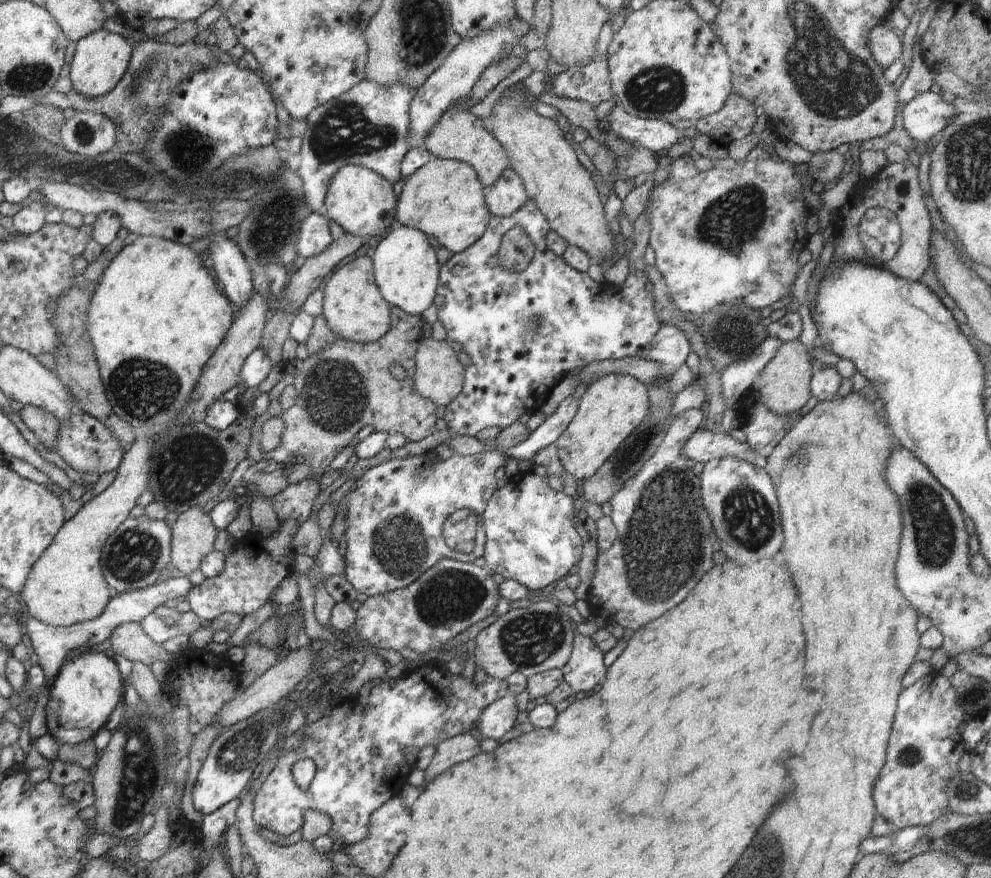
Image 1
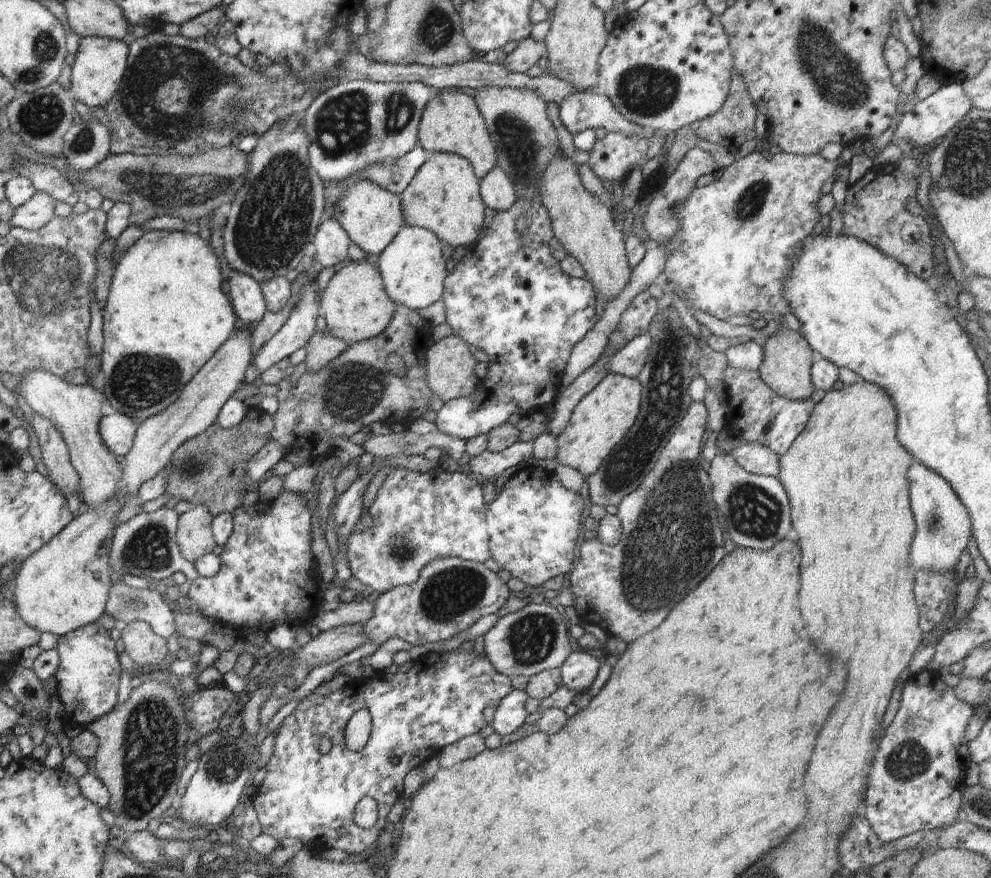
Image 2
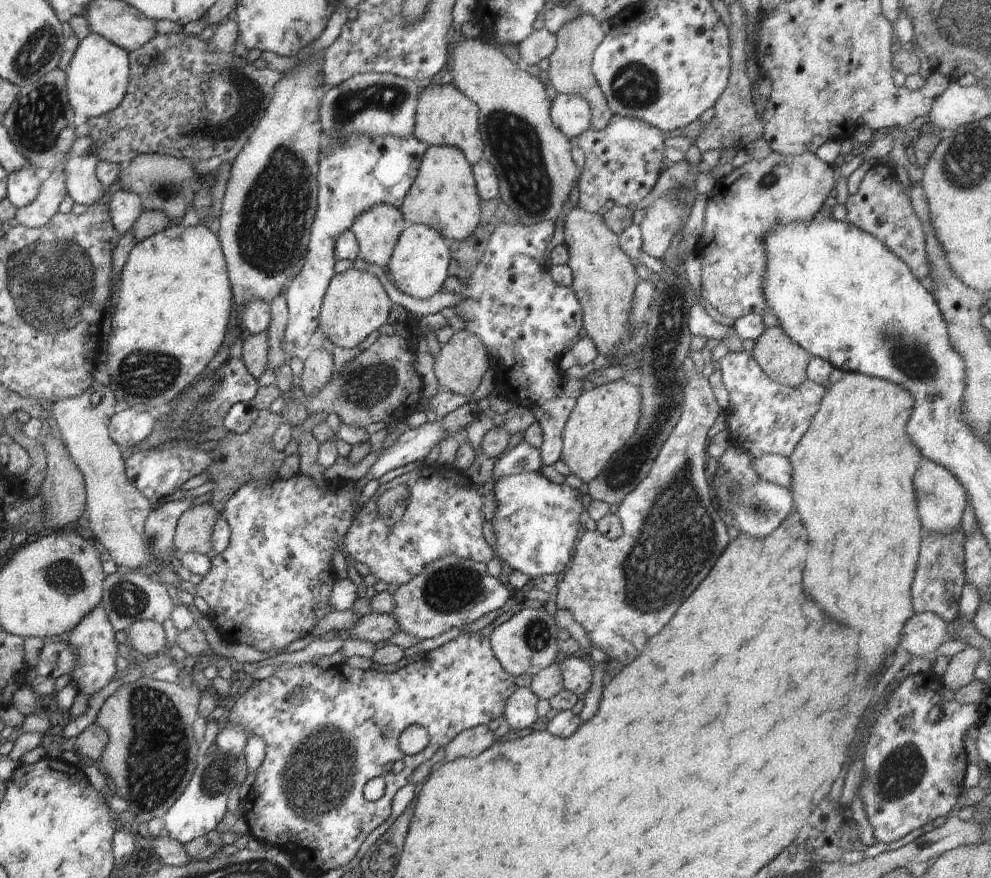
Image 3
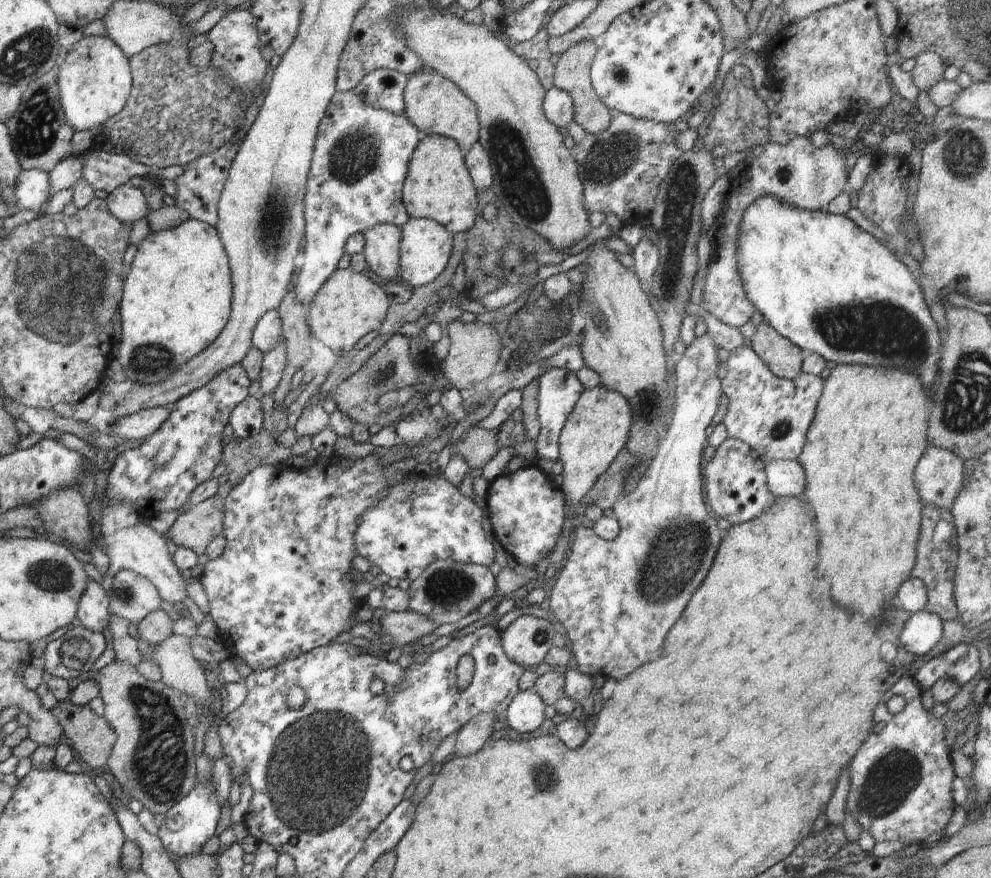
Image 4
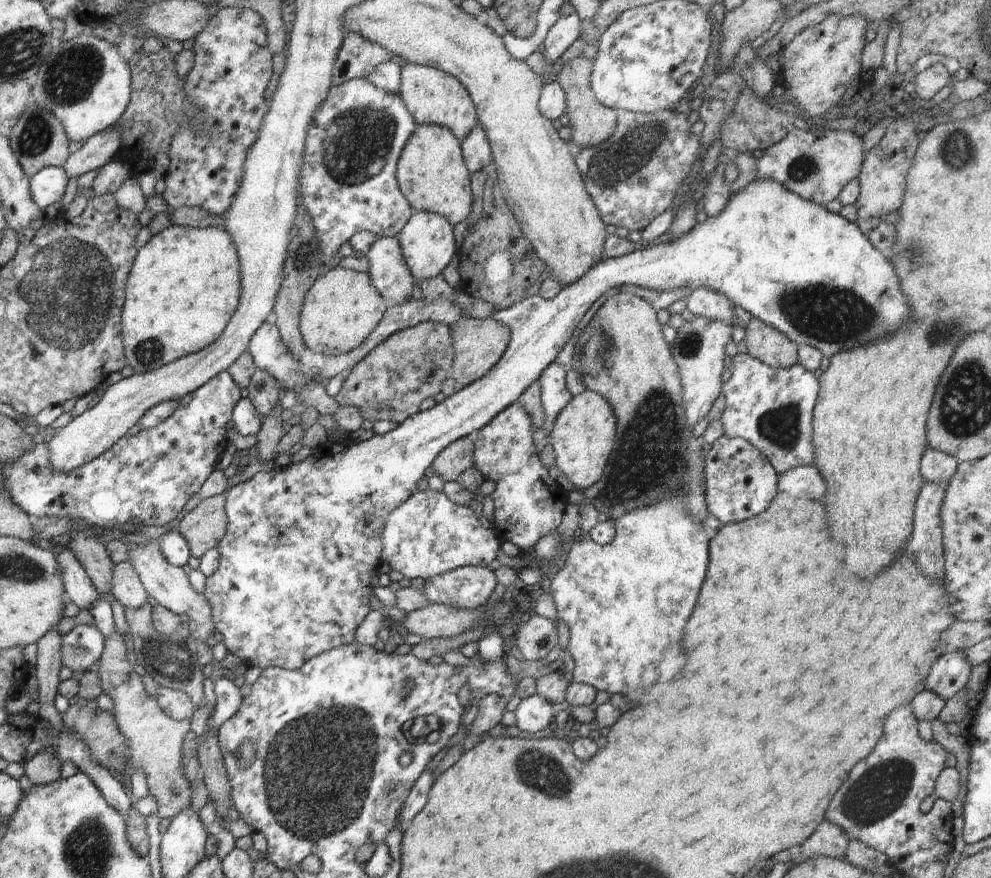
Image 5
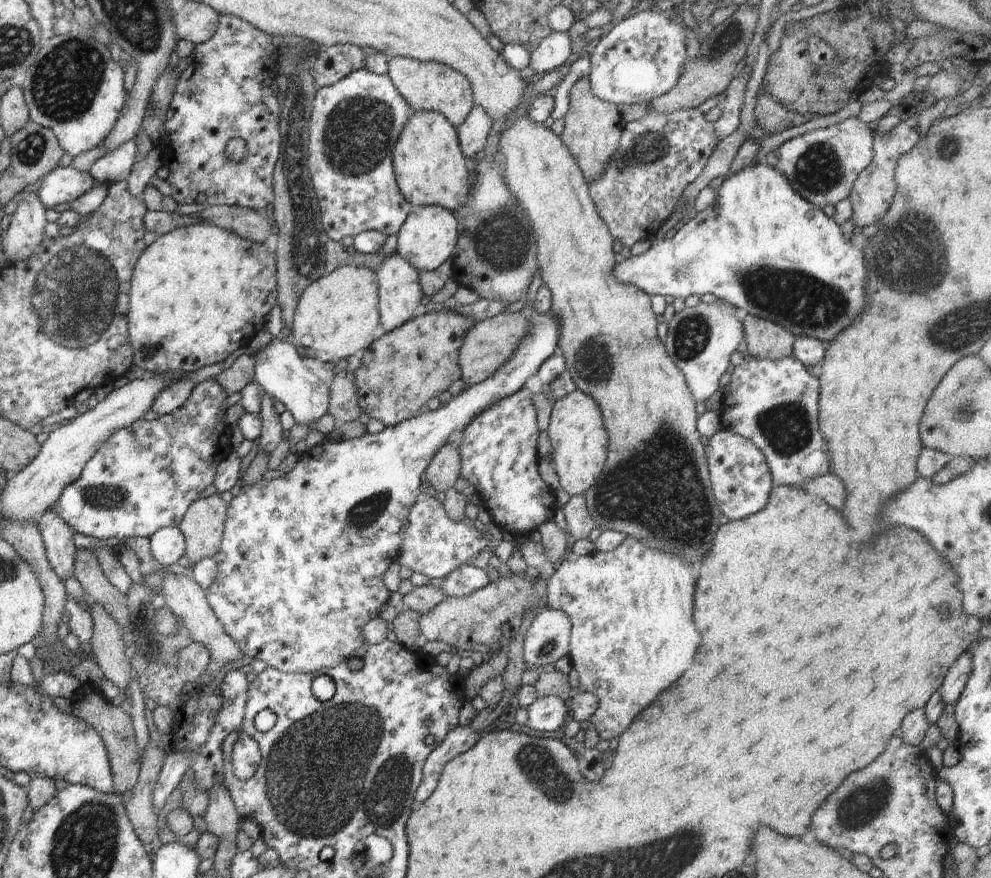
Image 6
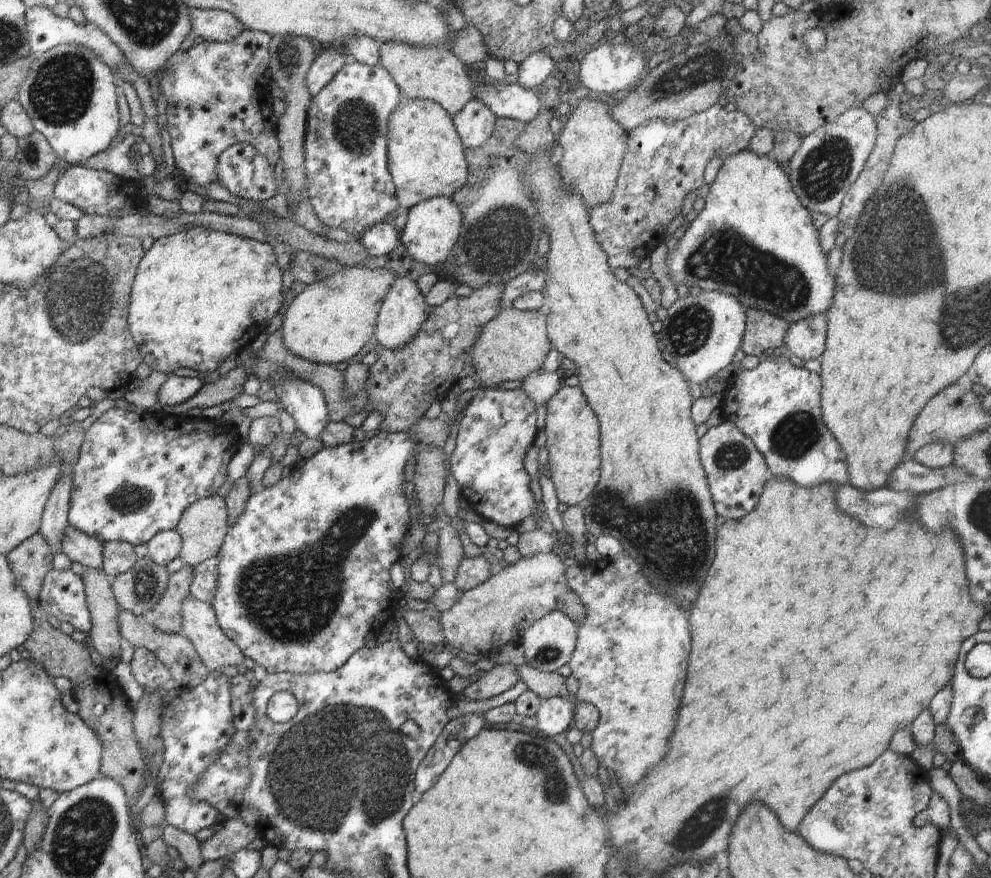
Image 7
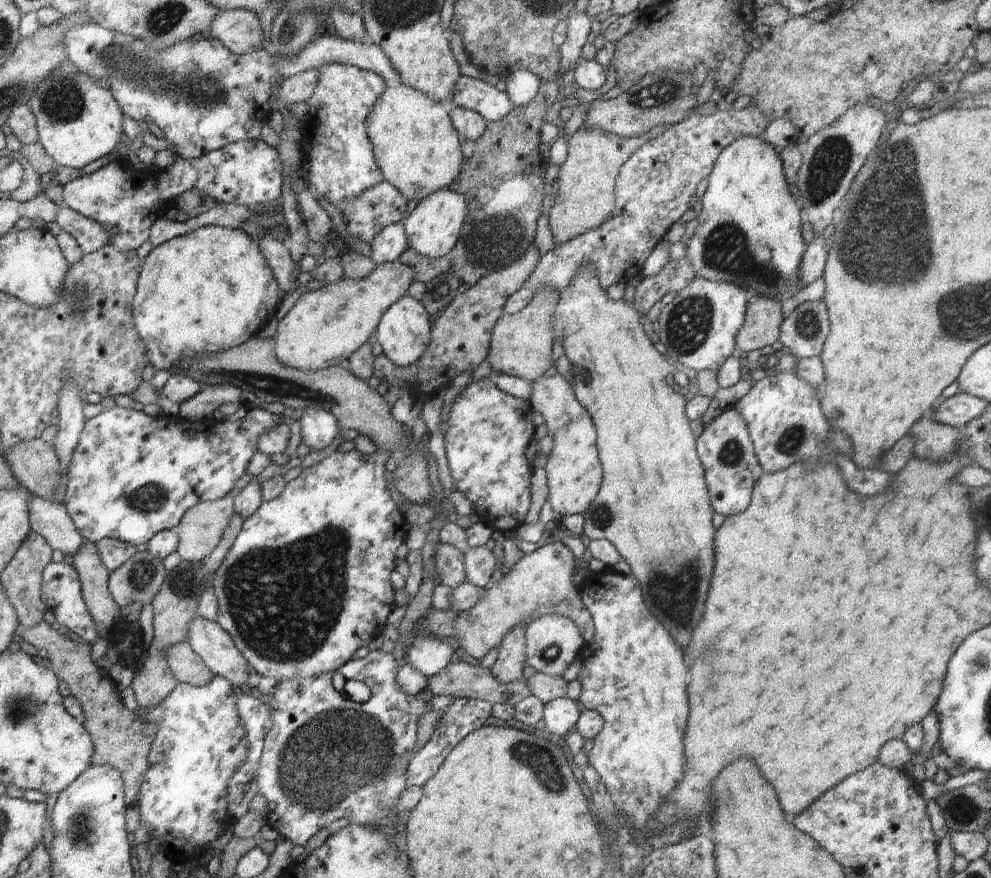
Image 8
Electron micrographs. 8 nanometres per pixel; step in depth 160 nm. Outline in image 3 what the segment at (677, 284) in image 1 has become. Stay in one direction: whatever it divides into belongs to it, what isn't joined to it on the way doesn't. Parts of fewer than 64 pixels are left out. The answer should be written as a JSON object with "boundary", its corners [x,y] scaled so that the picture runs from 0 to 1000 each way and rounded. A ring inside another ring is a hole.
{"boundary":[[[779,172],[771,181],[756,183],[733,200],[724,203],[711,239],[710,267],[701,285],[709,296],[707,337],[718,356],[743,366],[758,355],[770,360],[778,352],[770,336],[770,314],[774,300],[770,271],[783,256],[826,248],[827,238],[844,211],[845,203],[842,199],[840,189],[827,182],[820,173],[790,177]]]}

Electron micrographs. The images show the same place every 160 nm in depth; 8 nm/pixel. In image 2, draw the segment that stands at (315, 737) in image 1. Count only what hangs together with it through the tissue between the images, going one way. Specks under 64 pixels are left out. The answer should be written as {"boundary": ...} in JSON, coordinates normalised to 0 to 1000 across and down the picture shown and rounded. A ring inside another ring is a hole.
{"boundary":[[[458,739],[427,745],[417,753],[411,767],[395,768],[385,763],[377,772],[346,774],[343,784],[329,792],[307,794],[279,831],[268,885],[258,899],[254,916],[263,944],[282,959],[295,954],[305,960],[321,957],[321,967],[343,966],[353,974],[367,970],[381,957],[394,920],[407,907],[408,884],[416,875],[438,864],[449,850],[483,835],[497,821],[503,801],[517,785],[516,772],[501,764],[490,746]],[[363,808],[374,812],[374,838],[363,856],[357,856],[349,850],[347,837],[353,817]],[[325,841],[335,846],[331,859],[324,859],[321,853]],[[367,907],[377,909],[381,918],[381,933],[372,944],[362,942],[356,933],[357,920]],[[343,943],[347,943],[347,950],[341,949]]]}

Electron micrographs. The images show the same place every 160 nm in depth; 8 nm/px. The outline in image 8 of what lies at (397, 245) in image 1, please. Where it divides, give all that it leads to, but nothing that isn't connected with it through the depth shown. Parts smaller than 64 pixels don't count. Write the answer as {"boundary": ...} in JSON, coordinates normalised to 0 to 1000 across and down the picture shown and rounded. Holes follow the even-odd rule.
{"boundary":[[[451,214],[436,219],[436,222],[424,228],[414,246],[406,253],[413,281],[420,285],[422,290],[434,295],[450,292],[465,269],[470,244],[471,232],[468,223]]]}

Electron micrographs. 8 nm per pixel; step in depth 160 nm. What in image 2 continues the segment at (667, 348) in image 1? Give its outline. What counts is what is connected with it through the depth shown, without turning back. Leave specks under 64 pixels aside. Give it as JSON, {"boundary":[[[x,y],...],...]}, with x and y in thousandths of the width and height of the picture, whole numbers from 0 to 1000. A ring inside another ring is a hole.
{"boundary":[[[648,380],[634,388],[624,397],[615,409],[615,424],[642,432],[650,413],[653,411],[659,385],[655,380]]]}

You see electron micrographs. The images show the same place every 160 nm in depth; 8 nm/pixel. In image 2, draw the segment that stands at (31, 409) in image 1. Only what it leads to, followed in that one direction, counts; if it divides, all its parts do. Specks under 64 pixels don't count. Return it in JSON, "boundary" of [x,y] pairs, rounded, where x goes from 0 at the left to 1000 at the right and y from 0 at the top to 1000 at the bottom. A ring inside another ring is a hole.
{"boundary":[[[35,470],[30,476],[32,487],[38,499],[42,515],[42,526],[48,536],[51,551],[66,565],[81,564],[80,540],[70,523],[70,513],[66,501],[57,486],[47,476]]]}

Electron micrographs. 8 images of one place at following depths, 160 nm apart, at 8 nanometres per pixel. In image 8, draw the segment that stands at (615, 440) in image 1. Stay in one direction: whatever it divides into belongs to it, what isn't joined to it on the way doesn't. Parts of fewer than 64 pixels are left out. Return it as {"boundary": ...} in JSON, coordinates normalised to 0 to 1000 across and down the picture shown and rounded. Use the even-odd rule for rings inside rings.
{"boundary":[[[565,425],[549,427],[538,434],[533,457],[538,468],[547,472],[552,482],[552,494],[559,500],[550,532],[554,556],[552,569],[561,585],[566,588],[565,592],[570,588],[588,587],[602,566],[608,546],[600,483]]]}

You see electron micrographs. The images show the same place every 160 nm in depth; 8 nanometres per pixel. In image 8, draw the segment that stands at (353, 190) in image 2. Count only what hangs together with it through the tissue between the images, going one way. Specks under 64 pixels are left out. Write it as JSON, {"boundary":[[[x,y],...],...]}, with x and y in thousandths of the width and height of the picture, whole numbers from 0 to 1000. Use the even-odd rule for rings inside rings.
{"boundary":[[[413,336],[406,337],[400,346],[396,346],[396,350],[385,358],[378,382],[387,400],[386,403],[392,405],[392,410],[396,410],[396,415],[413,417],[424,410],[435,385],[435,369],[432,362],[433,356],[426,344]]]}

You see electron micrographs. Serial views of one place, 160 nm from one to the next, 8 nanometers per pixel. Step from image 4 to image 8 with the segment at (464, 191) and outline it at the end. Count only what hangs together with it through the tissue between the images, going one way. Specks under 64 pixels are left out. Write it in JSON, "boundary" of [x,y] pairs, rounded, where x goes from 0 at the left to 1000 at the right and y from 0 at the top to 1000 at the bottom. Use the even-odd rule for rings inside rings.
{"boundary":[[[406,96],[401,100],[390,99],[383,112],[379,114],[379,121],[375,123],[375,132],[371,132],[371,159],[375,162],[377,180],[383,189],[387,206],[396,210],[411,229],[424,230],[430,223],[436,222],[436,219],[442,219],[446,214],[452,215],[452,212],[460,207],[464,200],[467,187],[465,156],[455,142],[452,124],[453,121],[428,105]]]}

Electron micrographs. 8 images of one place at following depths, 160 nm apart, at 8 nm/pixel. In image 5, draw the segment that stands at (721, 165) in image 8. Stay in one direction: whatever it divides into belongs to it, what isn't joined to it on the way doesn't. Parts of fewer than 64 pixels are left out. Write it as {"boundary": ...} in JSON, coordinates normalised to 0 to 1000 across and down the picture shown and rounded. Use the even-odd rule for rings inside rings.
{"boundary":[[[761,204],[754,212],[742,220],[738,220],[735,232],[727,244],[718,248],[713,247],[711,252],[702,254],[702,257],[697,260],[694,265],[680,273],[667,276],[664,279],[650,280],[648,284],[635,287],[627,293],[607,294],[585,319],[582,319],[579,323],[567,326],[567,330],[555,342],[542,335],[527,339],[512,352],[501,352],[496,361],[502,366],[508,366],[516,376],[516,386],[513,391],[512,400],[509,401],[507,408],[490,428],[470,438],[465,444],[450,452],[448,457],[440,459],[437,465],[422,468],[418,474],[408,478],[408,481],[405,481],[390,494],[378,494],[368,502],[351,500],[333,503],[327,508],[323,507],[316,511],[313,519],[302,527],[293,528],[285,535],[276,533],[271,538],[261,536],[254,546],[232,555],[230,564],[227,565],[229,605],[226,613],[220,618],[222,640],[218,651],[214,656],[208,657],[207,670],[204,675],[211,686],[216,715],[220,723],[225,727],[222,736],[240,747],[243,754],[250,760],[260,759],[265,763],[270,760],[283,760],[296,764],[307,759],[307,755],[315,748],[357,732],[359,716],[365,711],[371,697],[374,696],[375,654],[379,650],[381,656],[381,647],[385,644],[385,640],[383,640],[384,626],[386,625],[384,606],[392,587],[422,559],[422,549],[434,540],[438,523],[453,506],[465,499],[478,495],[481,490],[492,483],[509,465],[521,458],[523,452],[539,434],[544,433],[547,423],[562,409],[562,403],[569,396],[570,392],[573,392],[578,378],[582,375],[585,366],[600,342],[603,342],[612,330],[623,326],[632,326],[632,323],[640,323],[640,326],[662,330],[663,333],[683,328],[697,328],[697,331],[700,329],[716,329],[726,333],[735,339],[737,344],[740,344],[741,349],[751,351],[753,355],[757,355],[759,361],[763,361],[765,364],[769,364],[770,368],[780,371],[785,378],[792,380],[804,393],[820,394],[827,399],[830,405],[837,408],[844,401],[870,394],[872,390],[878,390],[882,385],[888,385],[888,383],[900,378],[910,364],[916,362],[916,355],[918,355],[918,351],[914,346],[914,338],[907,328],[907,319],[903,313],[901,301],[878,277],[876,269],[867,261],[863,253],[858,254],[848,244],[837,241],[834,236],[810,227],[786,207],[777,204]]]}

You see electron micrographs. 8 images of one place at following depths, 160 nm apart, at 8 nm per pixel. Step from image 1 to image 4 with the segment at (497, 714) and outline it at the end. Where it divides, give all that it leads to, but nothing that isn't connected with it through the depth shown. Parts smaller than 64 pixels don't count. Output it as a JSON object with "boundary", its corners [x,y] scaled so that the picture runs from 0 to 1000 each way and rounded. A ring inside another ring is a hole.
{"boundary":[[[539,786],[524,787],[511,808],[512,825],[521,834],[539,834],[550,818],[550,800]]]}

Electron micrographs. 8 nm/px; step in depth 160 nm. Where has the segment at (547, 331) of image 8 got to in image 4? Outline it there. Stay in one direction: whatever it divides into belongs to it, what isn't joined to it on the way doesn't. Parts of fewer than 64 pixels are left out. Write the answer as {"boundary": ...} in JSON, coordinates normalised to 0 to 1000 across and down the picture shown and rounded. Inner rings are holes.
{"boundary":[[[460,364],[448,369],[448,374],[454,384],[454,399],[445,412],[444,424],[452,432],[453,441],[472,444],[494,431],[498,426],[498,417],[505,410],[505,396],[508,394],[503,377],[494,368],[485,366],[466,368]]]}

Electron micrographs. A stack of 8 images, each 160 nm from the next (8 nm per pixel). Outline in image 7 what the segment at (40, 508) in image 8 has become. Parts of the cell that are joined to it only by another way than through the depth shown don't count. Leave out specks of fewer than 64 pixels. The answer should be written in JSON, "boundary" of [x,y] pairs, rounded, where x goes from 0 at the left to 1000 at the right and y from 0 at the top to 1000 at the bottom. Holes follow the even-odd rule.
{"boundary":[[[71,596],[65,601],[60,624],[67,631],[73,641],[82,642],[84,646],[104,647],[104,622],[95,612],[80,605]]]}

